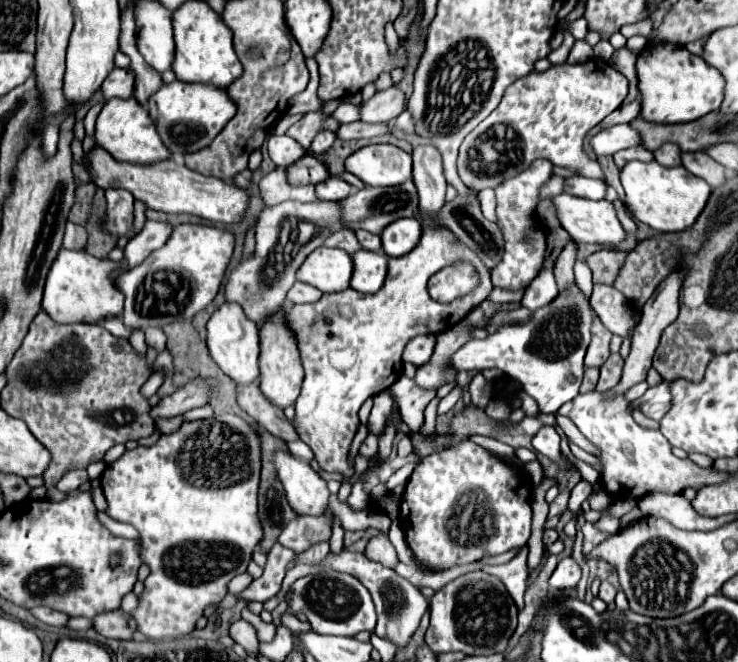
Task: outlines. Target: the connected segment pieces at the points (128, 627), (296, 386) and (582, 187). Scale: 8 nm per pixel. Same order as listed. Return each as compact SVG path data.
M120 609L98 613L92 619L92 627L108 639L130 639L132 633L136 631L132 617Z
M274 313L266 325L260 325L260 391L270 403L286 409L296 403L302 379L304 371L298 357L298 347L294 345L294 337L290 337L290 331L286 325L282 325L282 313Z
M572 175L566 179L564 191L574 193L576 197L600 201L606 197L606 189L608 189L608 183L604 179L590 179L590 177L582 177L582 175Z

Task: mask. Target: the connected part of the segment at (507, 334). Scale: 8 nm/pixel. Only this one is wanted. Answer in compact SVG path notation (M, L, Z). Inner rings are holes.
M574 281L560 291L552 303L532 311L528 321L502 325L486 339L470 339L464 343L454 353L454 367L458 371L484 371L496 367L508 377L520 381L524 391L536 399L542 413L556 413L566 401L578 395L594 317L596 313L590 299Z

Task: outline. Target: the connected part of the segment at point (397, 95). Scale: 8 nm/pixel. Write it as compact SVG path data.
M396 87L378 91L372 99L360 105L360 119L366 123L388 123L404 109L404 93Z

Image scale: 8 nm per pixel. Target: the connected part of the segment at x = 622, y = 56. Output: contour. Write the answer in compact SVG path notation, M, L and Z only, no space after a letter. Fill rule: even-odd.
M626 45L622 47L622 49L618 49L616 53L614 53L614 57L612 57L612 65L620 71L620 73L624 73L626 77L628 77L628 81L630 81L630 93L628 93L628 97L626 97L626 101L624 103L630 103L630 101L634 101L636 97L638 97L638 77L636 77L636 59L638 59L638 53L634 53L632 49L628 49Z

